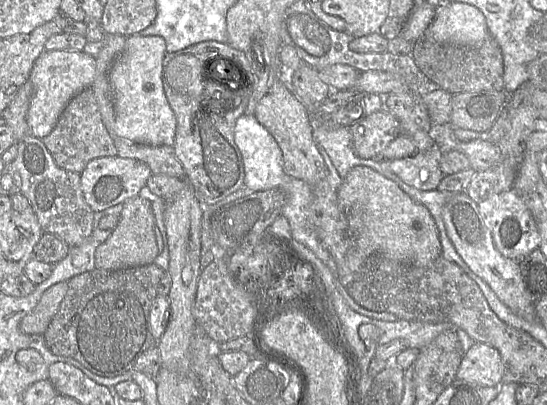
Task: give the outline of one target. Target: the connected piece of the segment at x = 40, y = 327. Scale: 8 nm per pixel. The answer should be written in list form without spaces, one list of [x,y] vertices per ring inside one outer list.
[[[62,281],[49,287],[42,294],[36,307],[21,319],[20,330],[29,335],[43,335],[58,311],[67,289],[67,281]]]

